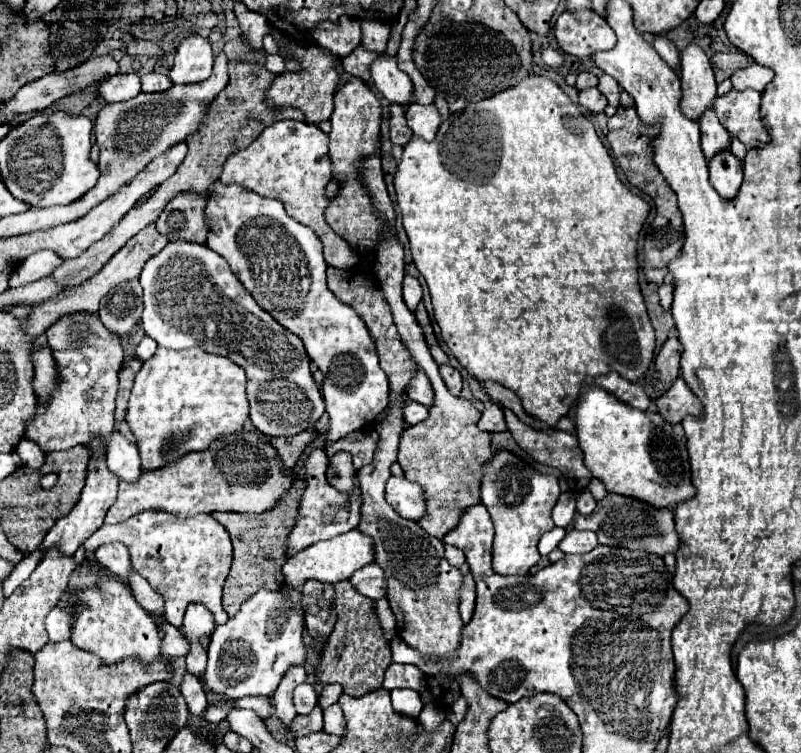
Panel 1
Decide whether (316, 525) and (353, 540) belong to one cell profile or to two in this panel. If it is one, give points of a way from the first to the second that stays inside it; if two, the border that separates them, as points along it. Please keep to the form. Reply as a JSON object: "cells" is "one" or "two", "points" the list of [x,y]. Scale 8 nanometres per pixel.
{"cells":"two","points":[[312,545],[313,543],[332,539],[337,537],[337,535],[342,535],[347,533],[347,531],[351,531],[351,529],[357,528]]}

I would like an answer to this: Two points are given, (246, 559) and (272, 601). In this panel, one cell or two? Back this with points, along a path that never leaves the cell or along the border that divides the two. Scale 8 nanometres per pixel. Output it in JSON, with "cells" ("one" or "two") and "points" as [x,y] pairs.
{"cells":"two","points":[[230,618],[234,617],[243,606],[243,603],[246,603],[247,599],[250,599],[257,591],[281,591]]}

